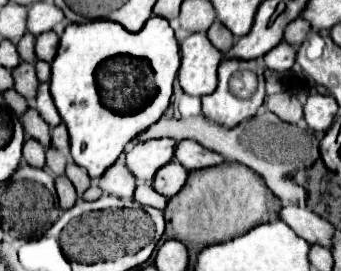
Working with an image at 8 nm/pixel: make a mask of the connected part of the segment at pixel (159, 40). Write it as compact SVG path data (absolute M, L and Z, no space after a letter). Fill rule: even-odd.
M150 17L138 33L130 33L120 23L106 19L70 23L64 29L58 55L52 61L50 93L70 131L74 163L84 167L90 177L102 177L124 151L126 143L162 117L170 105L172 81L176 79L178 67L178 41L162 17ZM120 55L124 55L126 61L110 61ZM102 61L108 63L108 73L98 73Z

